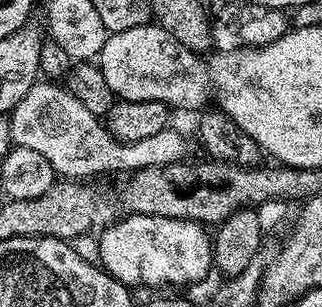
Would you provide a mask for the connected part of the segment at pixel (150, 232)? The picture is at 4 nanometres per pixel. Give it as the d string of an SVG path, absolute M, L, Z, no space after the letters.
M127 215L100 232L101 240L99 238L96 240L95 251L99 256L100 266L123 284L142 283L145 287L165 287L168 283L192 285L202 282L208 276L205 274L213 267L213 240L210 232L205 231L208 231L206 224L196 223L190 219L158 215Z

